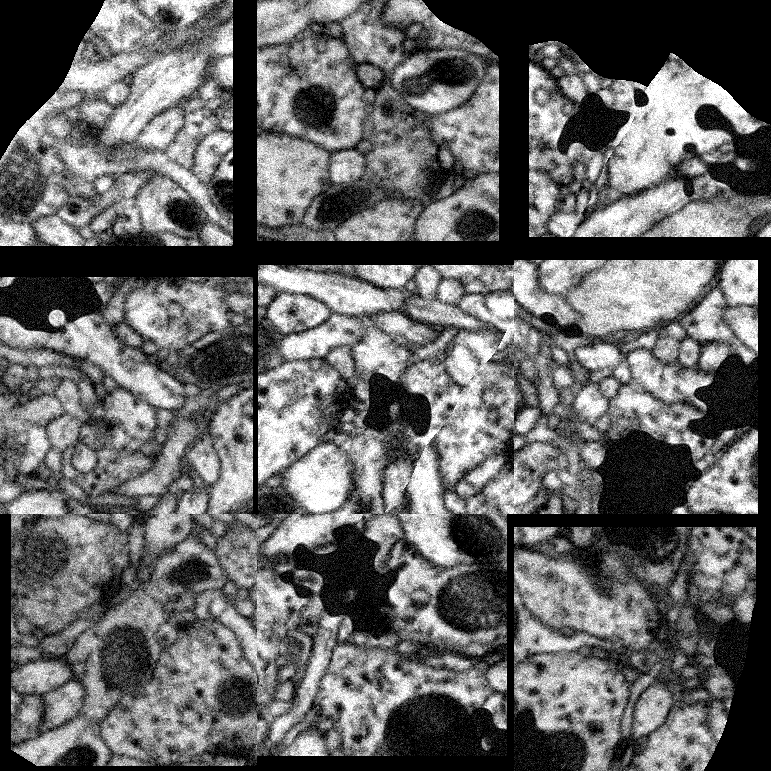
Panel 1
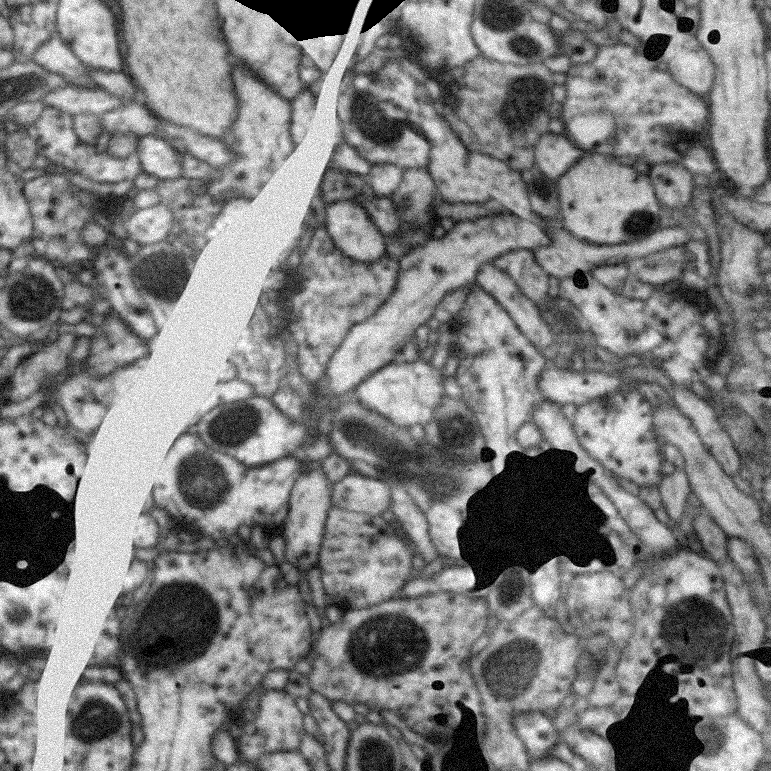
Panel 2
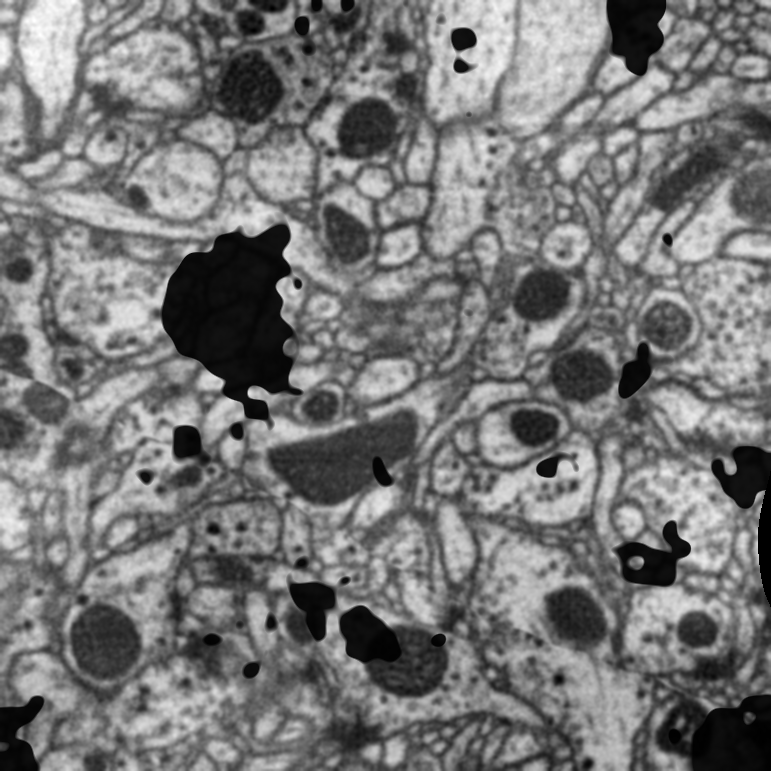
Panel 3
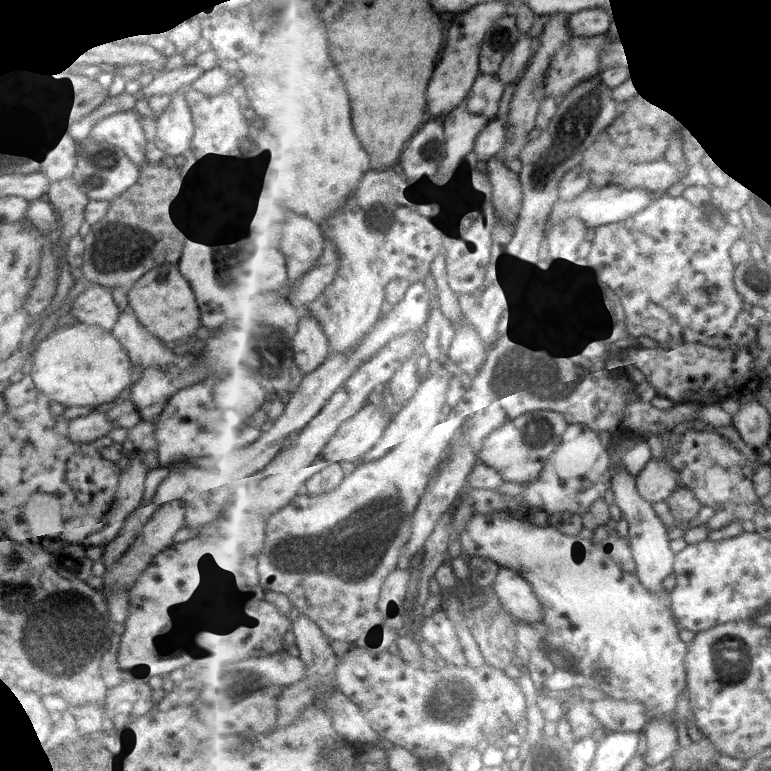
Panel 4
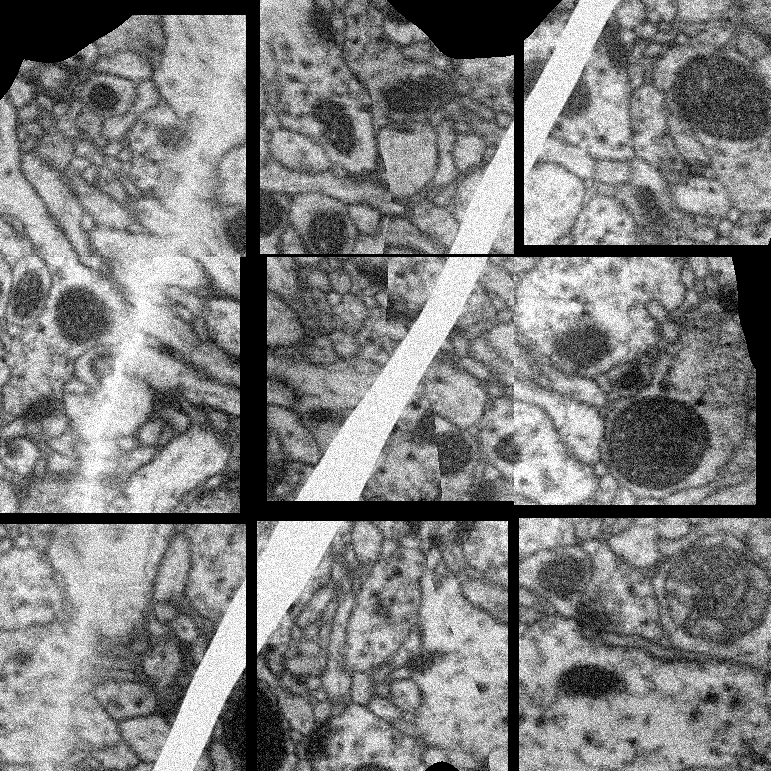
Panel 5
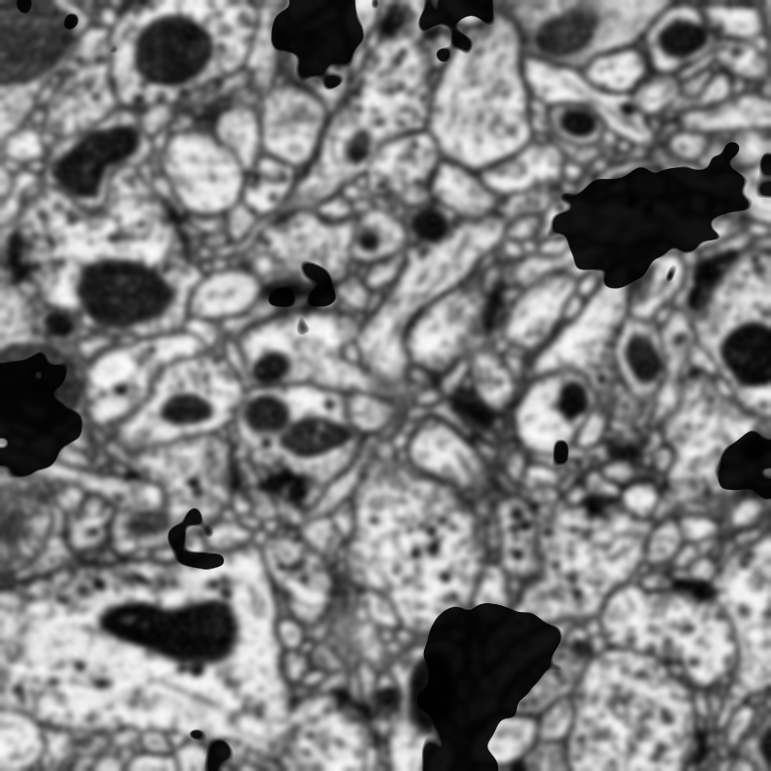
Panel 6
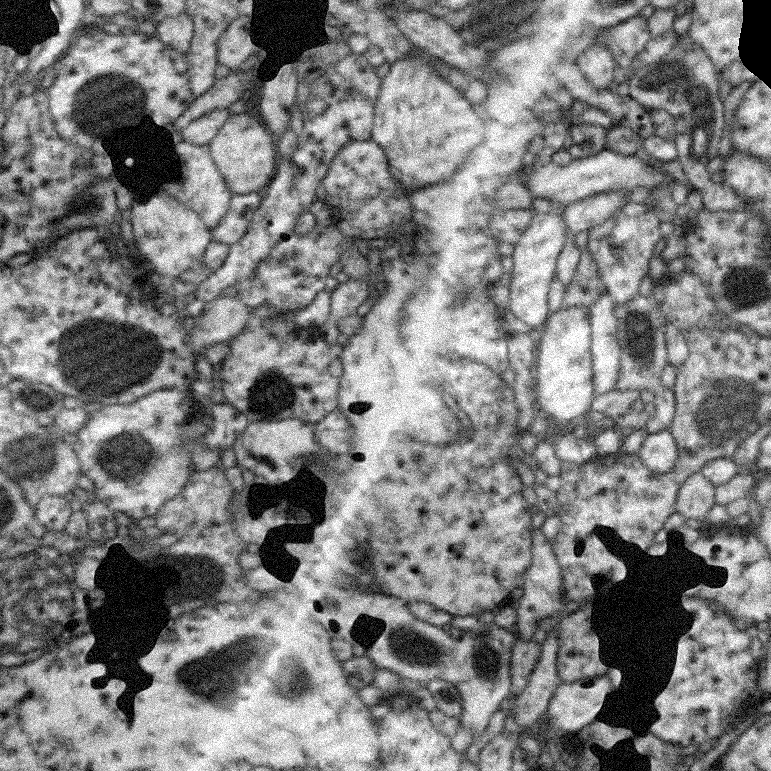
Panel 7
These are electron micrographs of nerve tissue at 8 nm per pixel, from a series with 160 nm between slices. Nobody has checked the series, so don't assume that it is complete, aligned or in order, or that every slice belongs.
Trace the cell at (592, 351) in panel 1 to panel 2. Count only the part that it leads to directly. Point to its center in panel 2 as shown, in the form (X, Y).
(156, 158)

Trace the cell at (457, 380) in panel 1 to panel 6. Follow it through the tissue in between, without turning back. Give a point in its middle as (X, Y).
(384, 274)

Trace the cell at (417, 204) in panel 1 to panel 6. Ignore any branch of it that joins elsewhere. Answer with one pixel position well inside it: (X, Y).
(293, 120)

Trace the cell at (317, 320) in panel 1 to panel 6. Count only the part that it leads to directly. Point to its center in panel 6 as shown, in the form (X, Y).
(304, 253)

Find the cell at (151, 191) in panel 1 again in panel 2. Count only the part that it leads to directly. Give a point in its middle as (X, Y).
(657, 269)

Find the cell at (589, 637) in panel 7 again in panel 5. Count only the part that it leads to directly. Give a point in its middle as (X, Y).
(124, 700)

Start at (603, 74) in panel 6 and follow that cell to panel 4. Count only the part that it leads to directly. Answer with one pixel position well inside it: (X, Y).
(460, 67)

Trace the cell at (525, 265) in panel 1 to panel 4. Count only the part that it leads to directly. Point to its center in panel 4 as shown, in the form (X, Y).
(304, 239)

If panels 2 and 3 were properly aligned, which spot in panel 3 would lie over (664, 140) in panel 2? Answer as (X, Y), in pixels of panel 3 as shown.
(119, 111)

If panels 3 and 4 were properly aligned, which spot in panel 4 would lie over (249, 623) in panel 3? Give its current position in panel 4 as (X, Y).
(290, 718)

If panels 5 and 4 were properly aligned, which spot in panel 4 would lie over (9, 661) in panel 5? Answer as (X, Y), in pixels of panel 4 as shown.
(742, 652)

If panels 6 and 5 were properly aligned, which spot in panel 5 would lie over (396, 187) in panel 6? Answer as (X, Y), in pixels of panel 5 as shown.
(299, 182)

